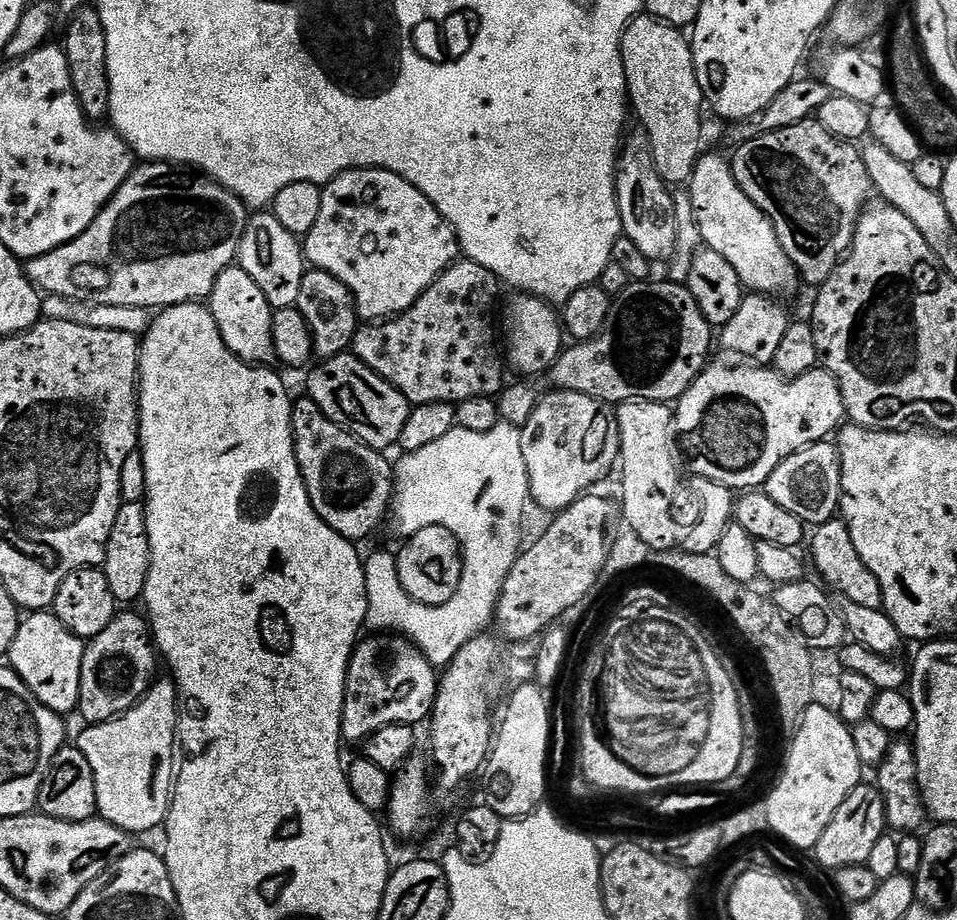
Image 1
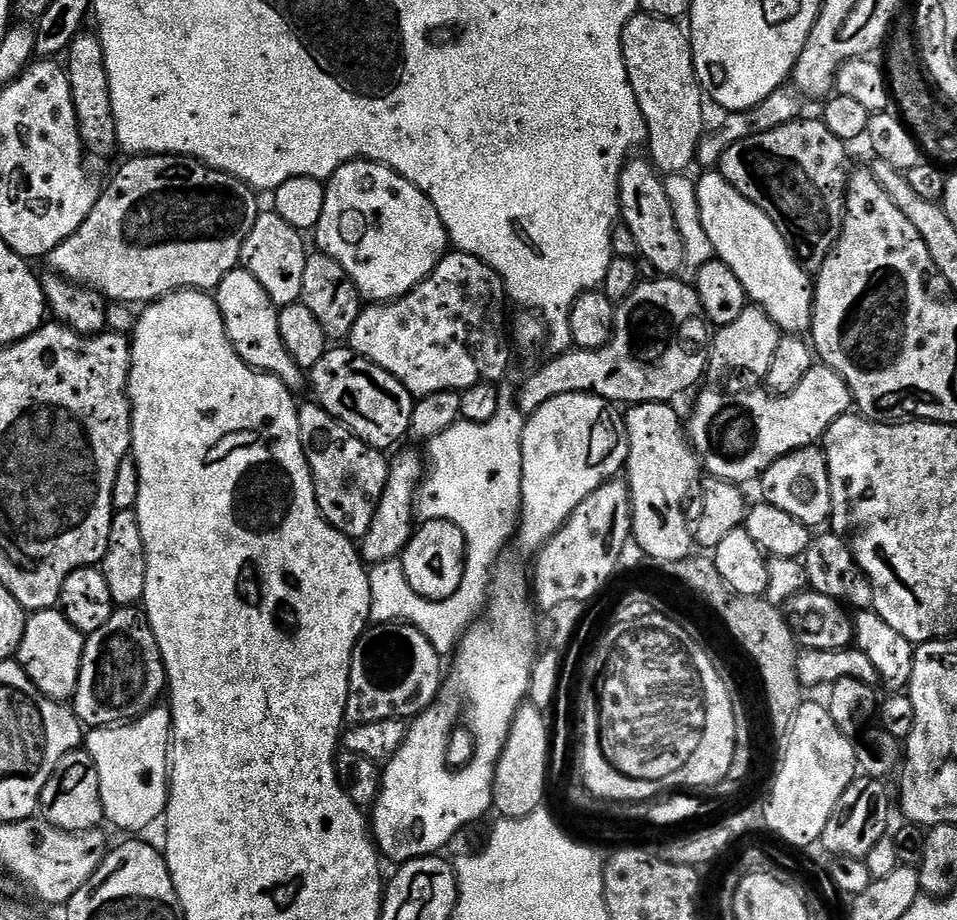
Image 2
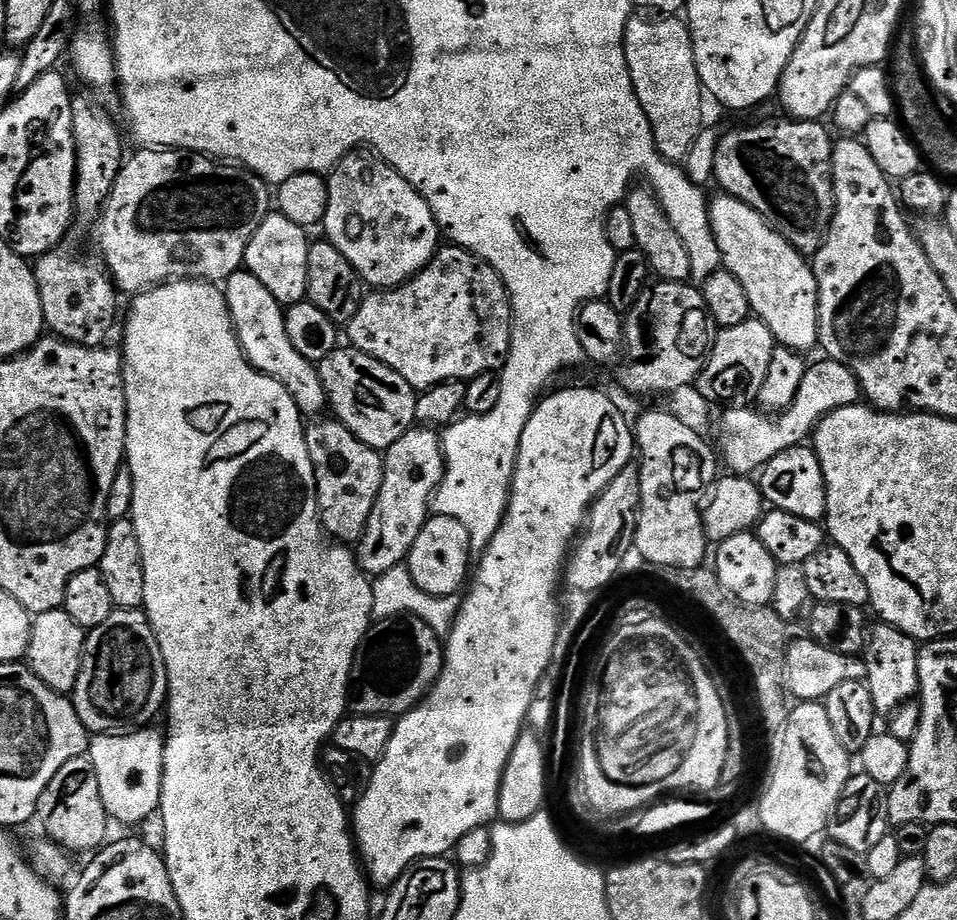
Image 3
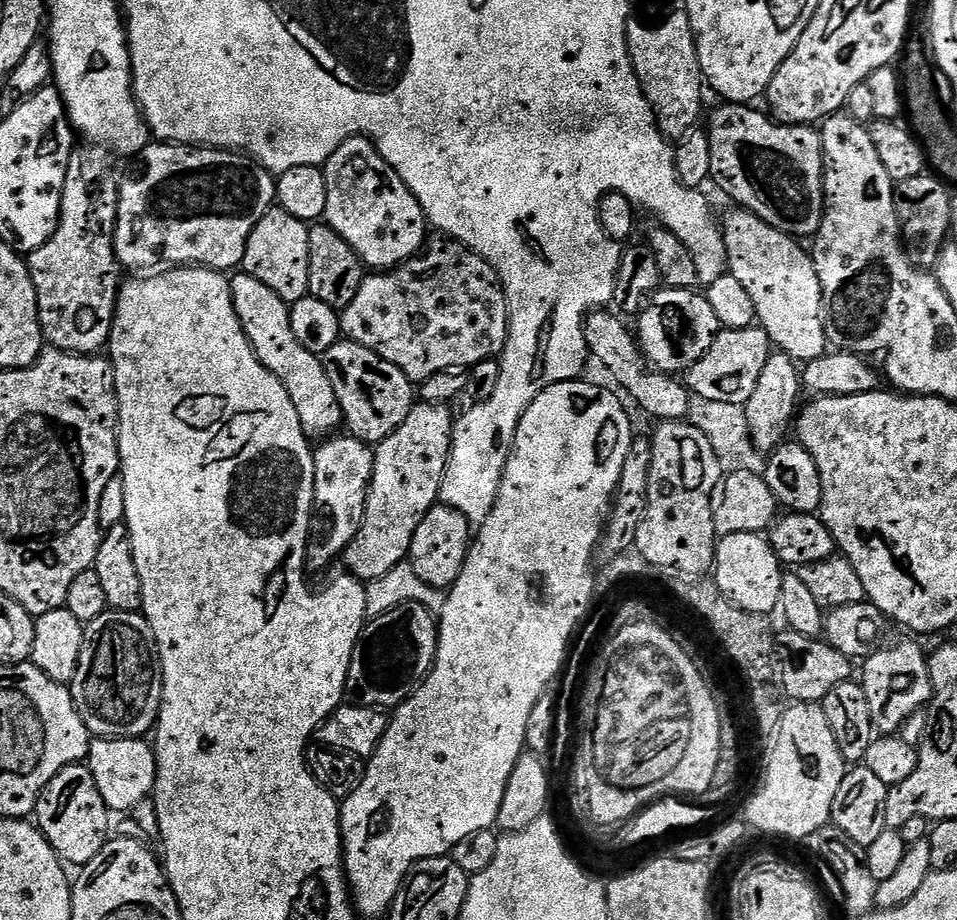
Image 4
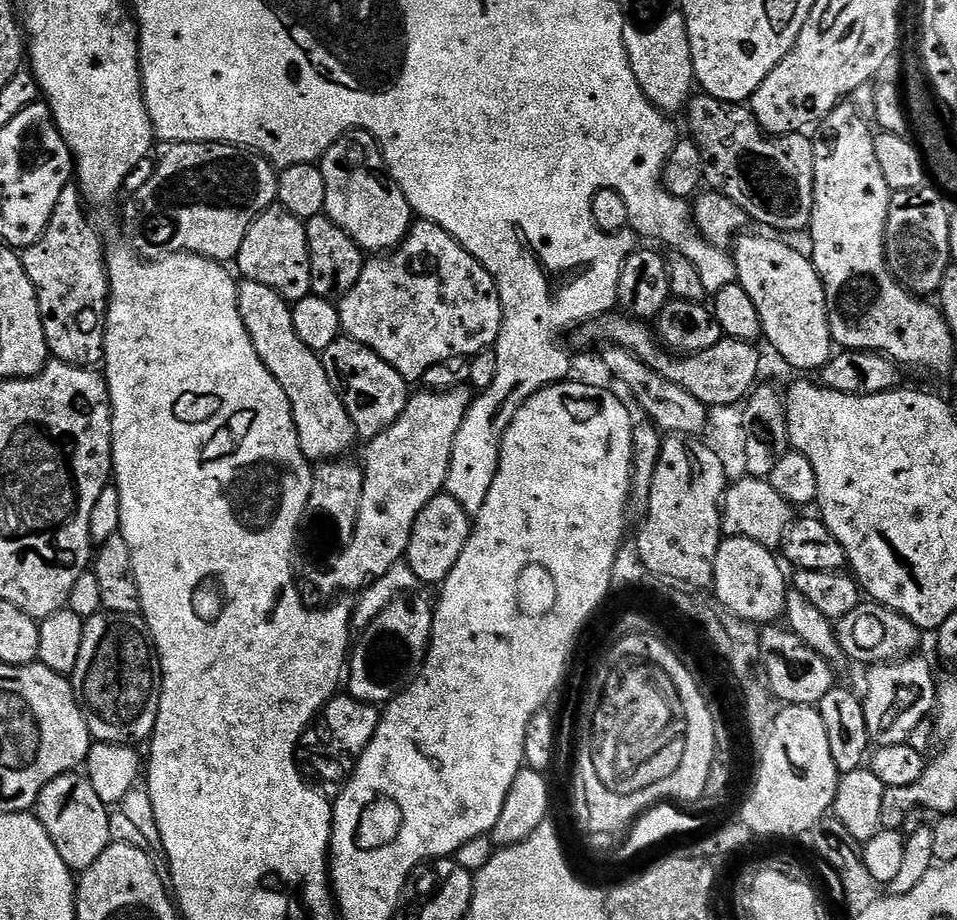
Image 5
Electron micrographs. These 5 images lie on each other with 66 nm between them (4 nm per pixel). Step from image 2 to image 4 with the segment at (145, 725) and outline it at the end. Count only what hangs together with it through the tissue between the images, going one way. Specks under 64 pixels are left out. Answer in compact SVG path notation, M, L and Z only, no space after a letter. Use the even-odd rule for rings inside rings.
M96 738L88 745L86 763L90 774L94 774L94 782L98 782L98 794L102 794L102 802L113 813L131 813L140 803L153 795L156 786L156 753L153 745L144 738Z

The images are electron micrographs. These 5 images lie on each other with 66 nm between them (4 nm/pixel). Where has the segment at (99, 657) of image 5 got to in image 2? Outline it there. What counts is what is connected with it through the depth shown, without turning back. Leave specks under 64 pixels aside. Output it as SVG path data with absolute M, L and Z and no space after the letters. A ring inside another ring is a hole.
M117 607L113 611L110 622L102 626L102 630L94 630L84 641L82 666L78 674L78 686L74 697L74 711L81 725L89 729L111 728L117 724L127 724L144 715L149 708L157 703L156 700L166 688L164 663L158 642L148 625L148 617L135 607Z

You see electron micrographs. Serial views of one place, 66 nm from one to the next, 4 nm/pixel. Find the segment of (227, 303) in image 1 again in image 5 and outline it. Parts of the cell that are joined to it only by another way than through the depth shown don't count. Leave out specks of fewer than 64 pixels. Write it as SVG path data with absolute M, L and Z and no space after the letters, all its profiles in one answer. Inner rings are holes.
M244 280L236 293L242 322L254 342L254 350L258 350L258 358L262 358L266 370L274 374L278 386L286 390L286 398L290 398L304 457L309 462L332 462L343 457L340 455L350 451L352 443L357 443L356 428L326 374L323 359L310 350L310 346L305 346L298 334L294 334L289 301L270 290L270 286L262 286L262 282L253 280Z

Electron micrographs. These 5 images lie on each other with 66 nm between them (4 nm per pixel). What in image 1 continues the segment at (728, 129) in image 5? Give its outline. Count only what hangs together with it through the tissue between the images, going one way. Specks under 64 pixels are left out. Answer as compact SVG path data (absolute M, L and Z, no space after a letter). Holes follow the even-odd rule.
M809 118L746 141L731 154L732 173L738 186L742 186L746 198L750 198L758 210L768 215L782 250L786 250L786 258L790 258L796 267L797 277L813 286L826 283L852 247L856 224L870 200L870 185L866 166L860 157L861 149L855 143L834 138L819 120Z

